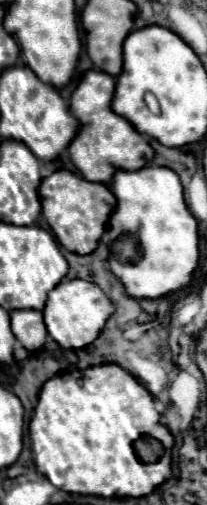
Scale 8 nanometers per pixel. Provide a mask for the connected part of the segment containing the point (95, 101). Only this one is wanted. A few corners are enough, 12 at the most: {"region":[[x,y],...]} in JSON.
{"region":[[90,69],[70,97],[68,145],[88,181],[152,161],[148,141],[110,107],[114,77]]}

